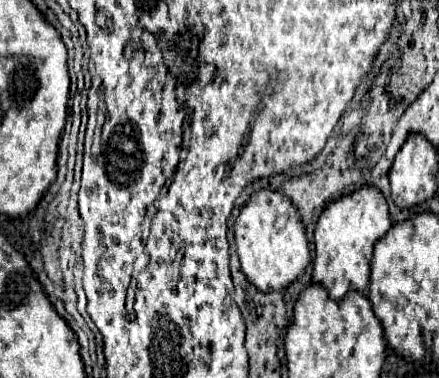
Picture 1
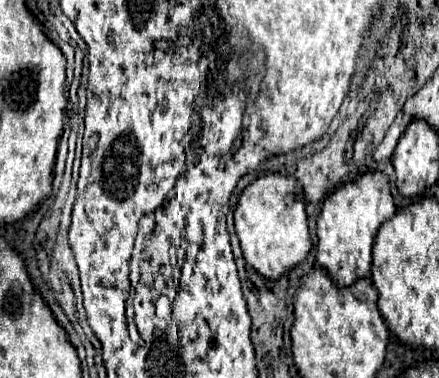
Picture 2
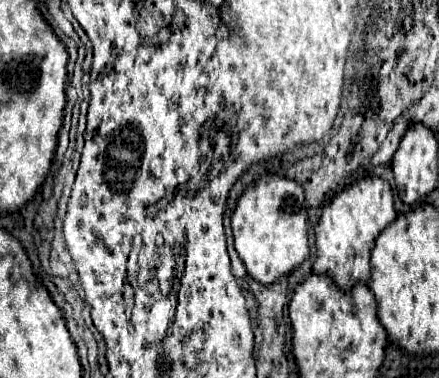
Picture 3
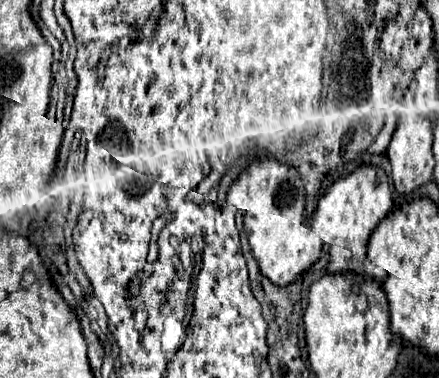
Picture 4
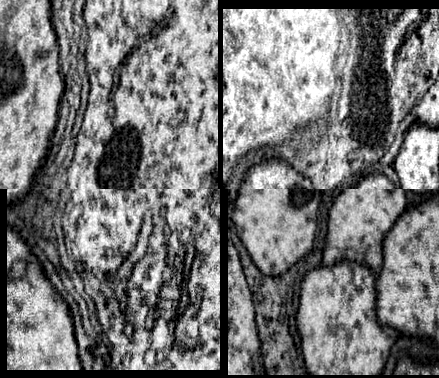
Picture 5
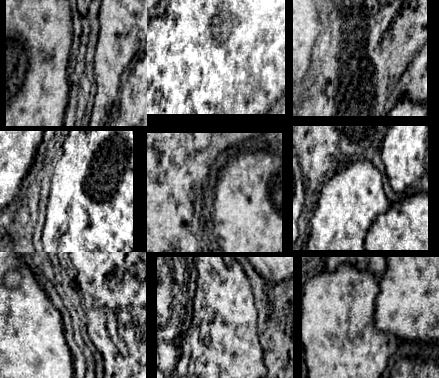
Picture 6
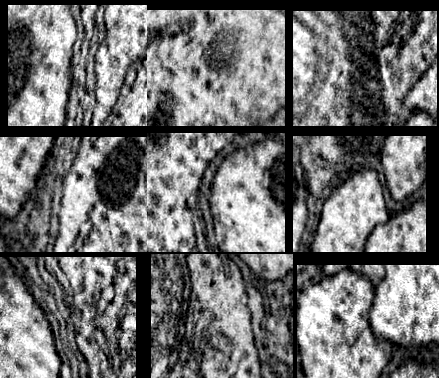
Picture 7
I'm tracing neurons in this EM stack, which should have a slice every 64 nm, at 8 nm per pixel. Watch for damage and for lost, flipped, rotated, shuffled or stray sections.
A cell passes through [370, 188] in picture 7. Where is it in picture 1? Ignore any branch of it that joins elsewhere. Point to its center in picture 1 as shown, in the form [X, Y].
[345, 235]

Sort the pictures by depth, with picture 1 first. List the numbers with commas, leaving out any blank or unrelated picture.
1, 2, 3, 4, 5, 6, 7

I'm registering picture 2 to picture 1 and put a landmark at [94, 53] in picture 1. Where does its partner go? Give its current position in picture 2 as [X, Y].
[92, 63]

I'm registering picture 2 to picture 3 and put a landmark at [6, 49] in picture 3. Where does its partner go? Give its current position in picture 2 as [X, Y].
[4, 59]

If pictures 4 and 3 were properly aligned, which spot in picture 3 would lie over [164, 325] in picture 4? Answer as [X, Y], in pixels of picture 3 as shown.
[149, 322]

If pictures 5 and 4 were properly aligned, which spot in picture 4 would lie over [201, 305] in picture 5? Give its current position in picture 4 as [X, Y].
[210, 316]

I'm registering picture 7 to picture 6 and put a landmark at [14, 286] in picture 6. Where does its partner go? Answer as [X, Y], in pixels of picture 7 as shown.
[3, 291]

